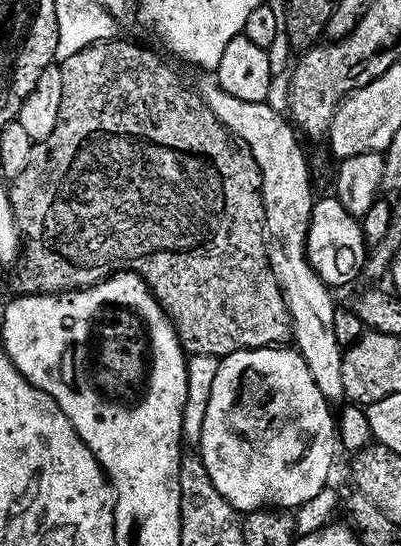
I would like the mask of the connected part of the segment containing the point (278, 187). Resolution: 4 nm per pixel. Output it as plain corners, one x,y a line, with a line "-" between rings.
209,80
199,86
199,93
218,120
253,154
261,173
269,262
273,265
283,296
287,300
287,308
291,312
292,341
307,368
311,368
311,376
315,384
319,384
319,392
323,392
330,403
337,404
337,401
345,398
345,355
339,340
335,340
335,312
339,306
338,303
333,303
334,291
325,285
321,275
316,274
309,263
309,225
313,219
315,197
313,198
313,182
309,179
309,162
301,147
302,139
292,121
284,113
281,115
279,111
272,110
272,105
235,100
235,96
228,94
216,80

